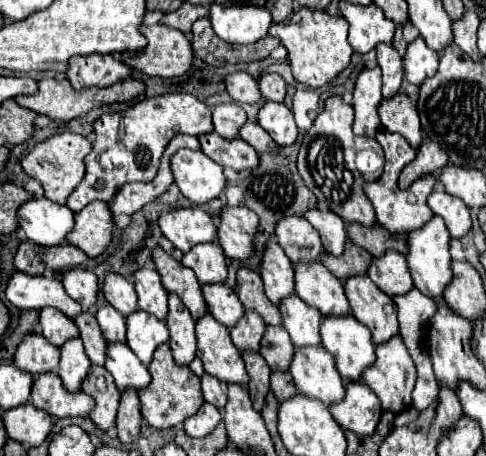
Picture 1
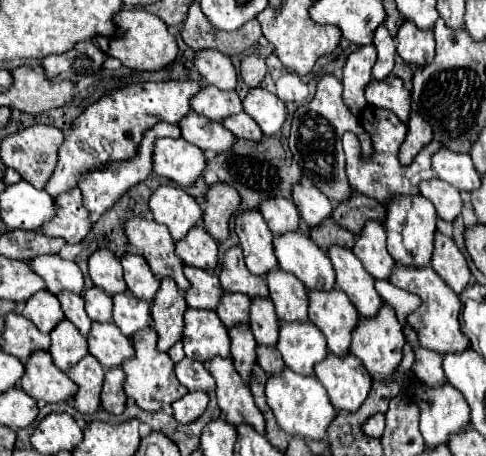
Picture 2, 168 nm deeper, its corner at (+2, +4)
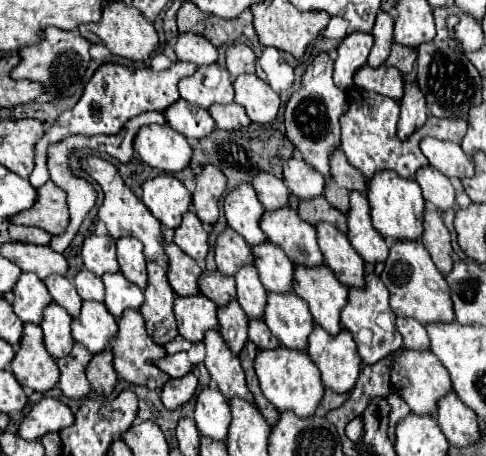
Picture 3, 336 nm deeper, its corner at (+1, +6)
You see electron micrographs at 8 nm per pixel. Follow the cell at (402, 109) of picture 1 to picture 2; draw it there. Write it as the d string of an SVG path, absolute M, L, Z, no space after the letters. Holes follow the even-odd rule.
M388 76L382 82L376 82L376 80L370 82L366 90L366 100L380 110L394 112L404 124L410 118L410 92L396 76Z

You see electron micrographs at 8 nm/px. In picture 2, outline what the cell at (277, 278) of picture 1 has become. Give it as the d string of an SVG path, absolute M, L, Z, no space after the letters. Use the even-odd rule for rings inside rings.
M258 210L244 212L236 218L236 234L240 236L240 246L244 250L246 266L252 274L264 276L270 270L278 268L278 260L272 244L274 234L266 226Z

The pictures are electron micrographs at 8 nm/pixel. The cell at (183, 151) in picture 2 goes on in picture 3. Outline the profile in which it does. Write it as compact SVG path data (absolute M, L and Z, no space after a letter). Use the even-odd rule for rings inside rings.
M167 124L141 126L133 140L133 148L145 164L161 172L179 172L189 166L193 156L185 136L173 132Z

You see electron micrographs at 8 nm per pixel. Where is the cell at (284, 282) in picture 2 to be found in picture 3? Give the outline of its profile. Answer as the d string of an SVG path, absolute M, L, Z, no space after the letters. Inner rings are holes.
M265 240L253 246L251 254L265 290L277 294L293 290L293 262L277 244Z

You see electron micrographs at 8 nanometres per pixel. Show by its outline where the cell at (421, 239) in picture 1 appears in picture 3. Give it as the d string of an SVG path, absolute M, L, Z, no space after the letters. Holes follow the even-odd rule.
M381 170L375 172L369 182L367 182L367 202L369 202L369 214L373 220L373 226L379 230L381 236L387 240L419 240L423 226L421 226L421 216L425 210L425 200L421 194L421 188L415 180L403 178L397 172L391 170Z

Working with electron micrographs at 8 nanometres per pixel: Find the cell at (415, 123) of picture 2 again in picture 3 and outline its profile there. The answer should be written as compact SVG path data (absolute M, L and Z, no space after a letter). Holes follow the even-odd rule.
M405 82L405 94L399 102L401 106L401 116L399 116L399 136L401 140L407 140L417 128L419 124L425 124L427 120L427 106L425 106L425 96L421 94L421 90L417 88L415 82Z

